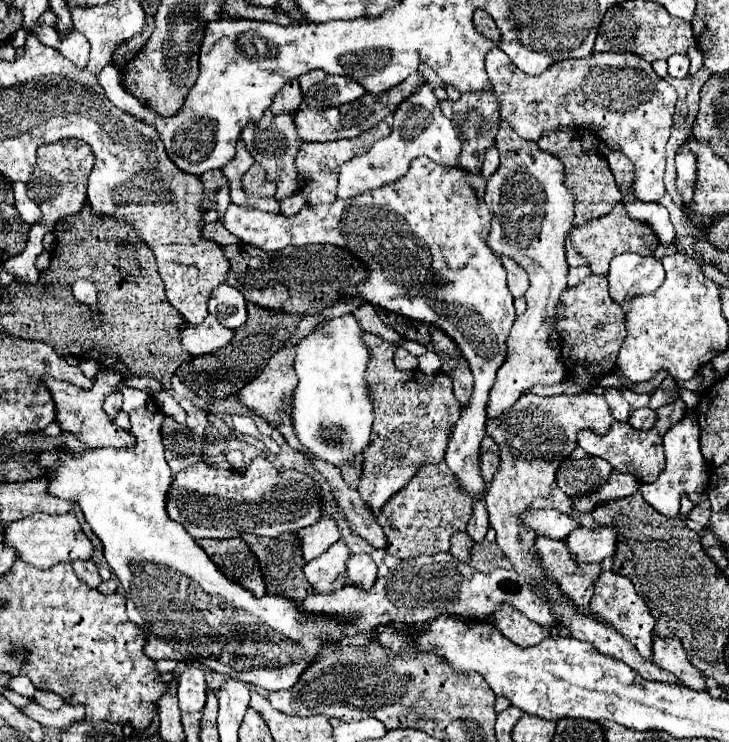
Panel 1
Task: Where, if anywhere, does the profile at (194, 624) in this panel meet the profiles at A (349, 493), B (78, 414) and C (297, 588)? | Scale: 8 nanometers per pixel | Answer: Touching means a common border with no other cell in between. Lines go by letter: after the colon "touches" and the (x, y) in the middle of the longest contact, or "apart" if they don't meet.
A: apart
B: touches (119, 447)
C: touches (283, 595)

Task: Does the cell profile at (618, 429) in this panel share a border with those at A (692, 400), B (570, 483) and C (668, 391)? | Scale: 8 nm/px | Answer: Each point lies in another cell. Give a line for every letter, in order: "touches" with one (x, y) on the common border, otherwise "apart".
A: touches (684, 403)
B: touches (595, 455)
C: touches (669, 403)

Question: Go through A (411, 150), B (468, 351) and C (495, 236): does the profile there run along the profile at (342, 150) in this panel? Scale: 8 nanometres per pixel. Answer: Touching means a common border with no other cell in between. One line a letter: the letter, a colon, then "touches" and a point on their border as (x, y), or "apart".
A: touches (354, 156)
B: touches (321, 203)
C: apart

